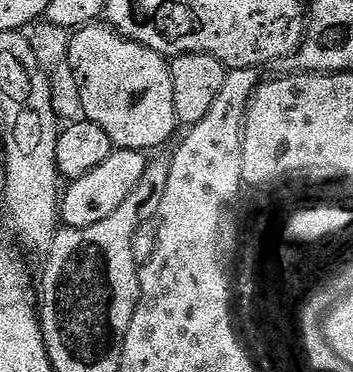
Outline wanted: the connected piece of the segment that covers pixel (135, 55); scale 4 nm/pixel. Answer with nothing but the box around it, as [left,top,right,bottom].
[68,23,178,151]

